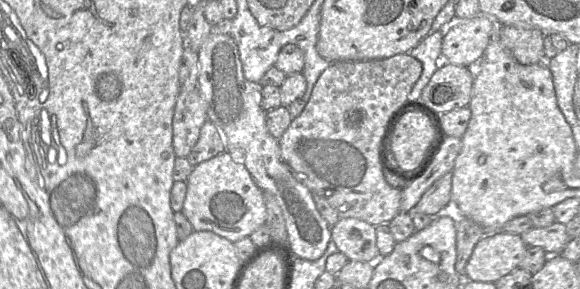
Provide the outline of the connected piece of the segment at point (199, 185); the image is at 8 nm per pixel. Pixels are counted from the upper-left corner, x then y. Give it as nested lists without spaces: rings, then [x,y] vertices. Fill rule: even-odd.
[[[227,151],[196,165],[187,182],[187,193],[182,213],[191,223],[194,231],[212,231],[232,243],[249,237],[265,224],[266,206],[264,192],[257,186],[241,159],[234,159]]]

